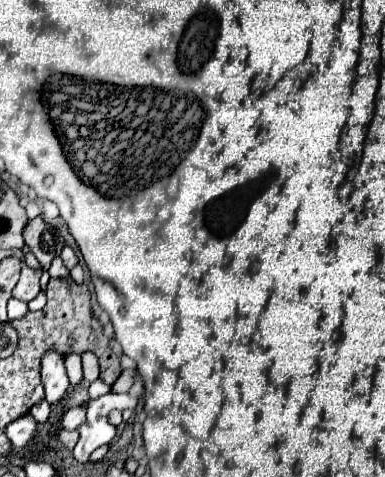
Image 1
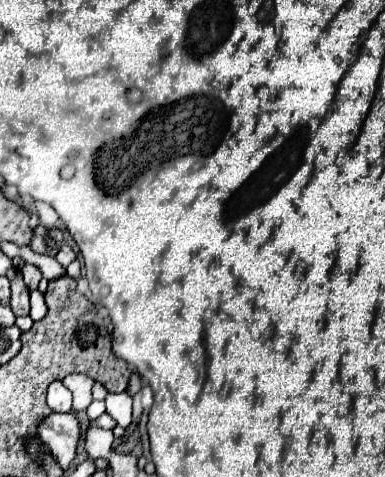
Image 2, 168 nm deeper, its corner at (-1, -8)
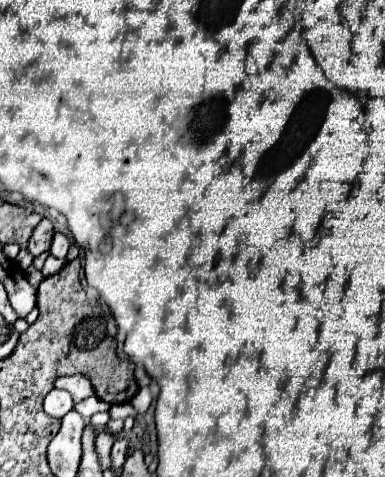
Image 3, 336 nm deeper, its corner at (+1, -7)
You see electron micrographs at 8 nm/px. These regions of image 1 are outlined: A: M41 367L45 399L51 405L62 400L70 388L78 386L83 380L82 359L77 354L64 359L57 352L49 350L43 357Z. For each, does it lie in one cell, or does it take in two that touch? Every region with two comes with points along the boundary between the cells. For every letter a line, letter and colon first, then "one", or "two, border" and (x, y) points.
A: two, border (65, 359), (64, 367), (71, 387)

